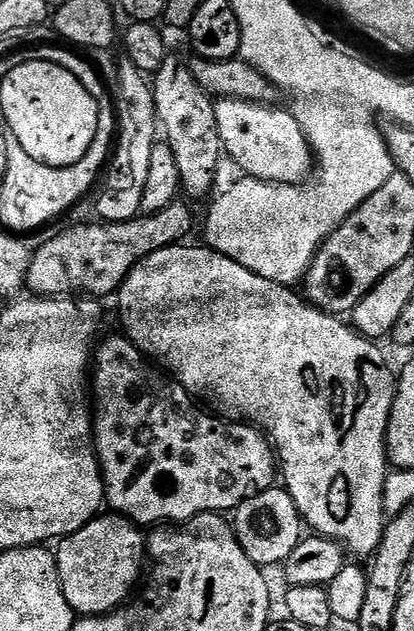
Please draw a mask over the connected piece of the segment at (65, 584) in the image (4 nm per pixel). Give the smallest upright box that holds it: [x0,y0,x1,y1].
[56,512,147,615]

